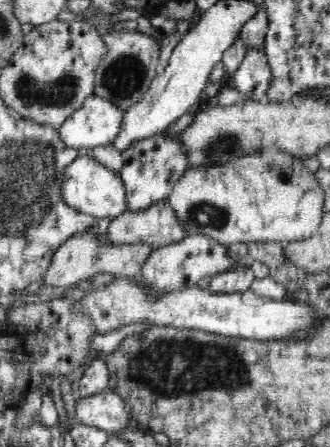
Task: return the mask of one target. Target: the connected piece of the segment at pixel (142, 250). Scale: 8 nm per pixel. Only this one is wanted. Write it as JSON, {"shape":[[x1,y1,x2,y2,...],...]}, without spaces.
{"shape":[[92,231,88,233,81,233,74,236,64,243,58,250,54,251,53,258,50,259,49,270,42,276,41,284,44,281,46,286,71,286,71,284,77,284,86,280,91,280,99,274,111,274,111,275,124,275,125,278,129,278,130,275,137,274,144,262,148,260,150,254,156,250,156,246,150,246,150,244,129,244,129,245,115,245,111,242,108,234,94,234]]}

